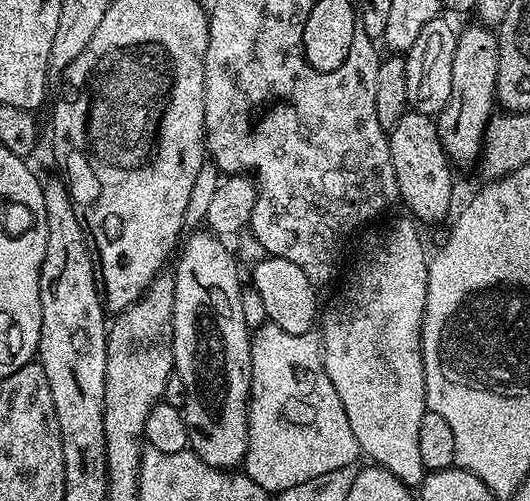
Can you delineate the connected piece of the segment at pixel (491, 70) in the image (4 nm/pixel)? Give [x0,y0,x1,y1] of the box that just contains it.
[435,24,499,167]

